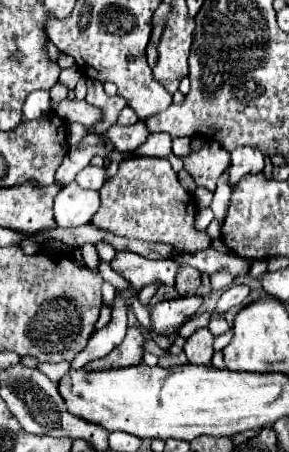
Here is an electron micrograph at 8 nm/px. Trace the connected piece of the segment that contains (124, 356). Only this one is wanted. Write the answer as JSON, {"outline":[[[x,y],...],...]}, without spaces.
{"outline":[[[131,326],[127,330],[123,344],[119,344],[111,354],[87,364],[87,370],[107,370],[107,368],[119,368],[119,366],[125,368],[131,364],[141,364],[145,354],[143,344],[145,344],[143,330],[137,326]]]}

